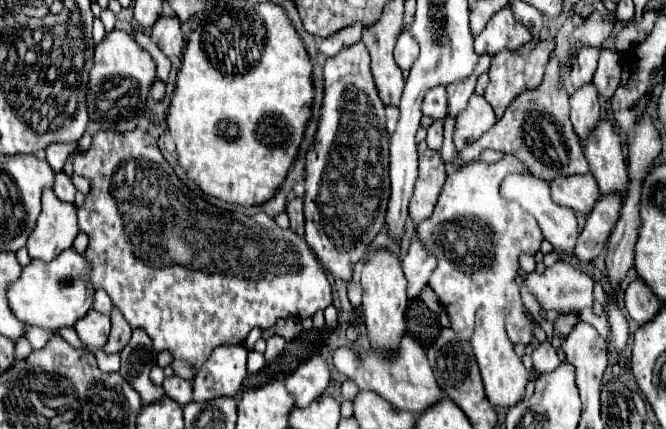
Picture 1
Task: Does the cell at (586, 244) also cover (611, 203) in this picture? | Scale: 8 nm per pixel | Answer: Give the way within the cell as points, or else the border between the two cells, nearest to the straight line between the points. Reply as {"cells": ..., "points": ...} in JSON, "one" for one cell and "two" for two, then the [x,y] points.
{"cells":"one","points":[[605,226]]}

